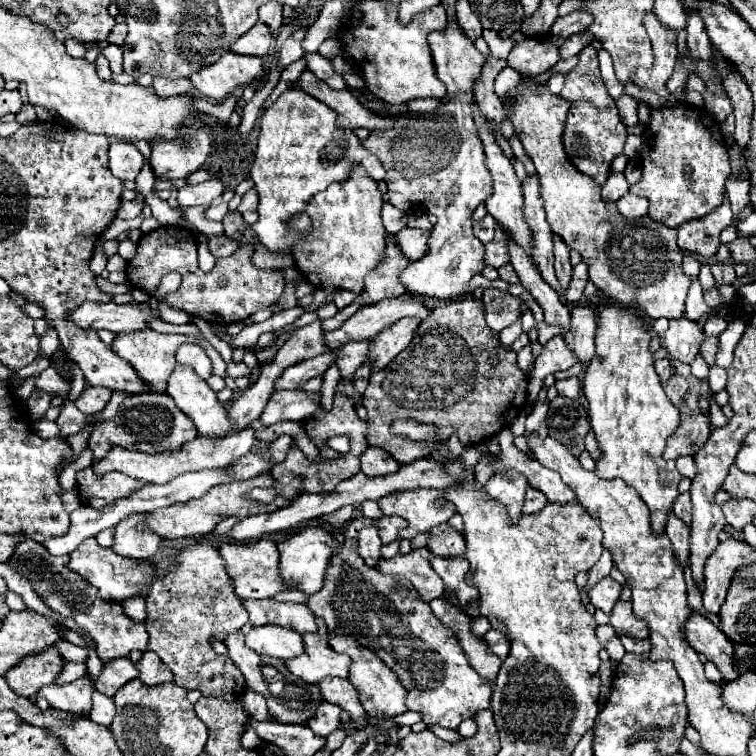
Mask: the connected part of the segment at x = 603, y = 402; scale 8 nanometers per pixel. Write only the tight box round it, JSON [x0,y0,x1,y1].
[583,302,681,532]

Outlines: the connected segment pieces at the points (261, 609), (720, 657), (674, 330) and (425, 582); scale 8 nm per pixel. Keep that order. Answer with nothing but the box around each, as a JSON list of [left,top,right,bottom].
[[243,598,317,634],[685,610,739,682],[663,318,705,364],[377,548,443,602]]

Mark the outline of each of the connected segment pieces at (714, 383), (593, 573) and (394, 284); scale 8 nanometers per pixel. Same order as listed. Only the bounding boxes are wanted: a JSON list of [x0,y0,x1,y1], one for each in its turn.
[[709,366,727,394],[585,550,613,590],[361,236,409,304]]

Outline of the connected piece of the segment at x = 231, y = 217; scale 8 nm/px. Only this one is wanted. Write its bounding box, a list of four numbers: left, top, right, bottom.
[223,210,247,238]

